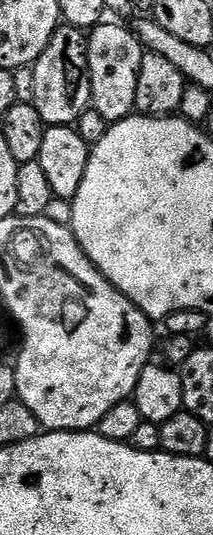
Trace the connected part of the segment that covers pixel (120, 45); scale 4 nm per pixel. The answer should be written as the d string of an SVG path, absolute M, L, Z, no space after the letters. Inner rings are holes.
M108 21L100 22L99 26L90 28L89 38L87 41L87 60L89 61L89 85L91 86L91 106L97 109L97 113L101 113L101 117L105 117L108 125L112 123L119 123L122 119L127 118L128 115L135 111L135 102L137 101L137 73L141 73L141 61L145 54L143 42L140 41L138 35L130 26L124 25L119 21L111 21L115 23L107 23Z

